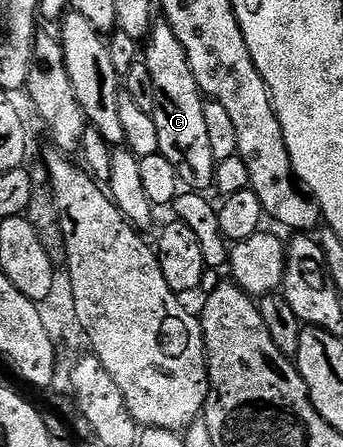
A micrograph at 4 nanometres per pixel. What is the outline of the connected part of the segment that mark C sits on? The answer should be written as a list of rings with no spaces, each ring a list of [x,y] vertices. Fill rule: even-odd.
[[[158,22],[151,28],[144,44],[144,63],[148,66],[148,70],[152,70],[152,83],[156,85],[156,106],[152,115],[156,122],[156,135],[160,137],[159,153],[168,158],[168,162],[172,162],[179,181],[187,189],[206,190],[206,187],[209,189],[214,182],[216,163],[208,138],[207,123],[204,122],[204,97],[192,74],[192,66],[188,66],[188,54],[184,54],[184,46],[180,46],[180,38],[176,38],[169,24]]]

